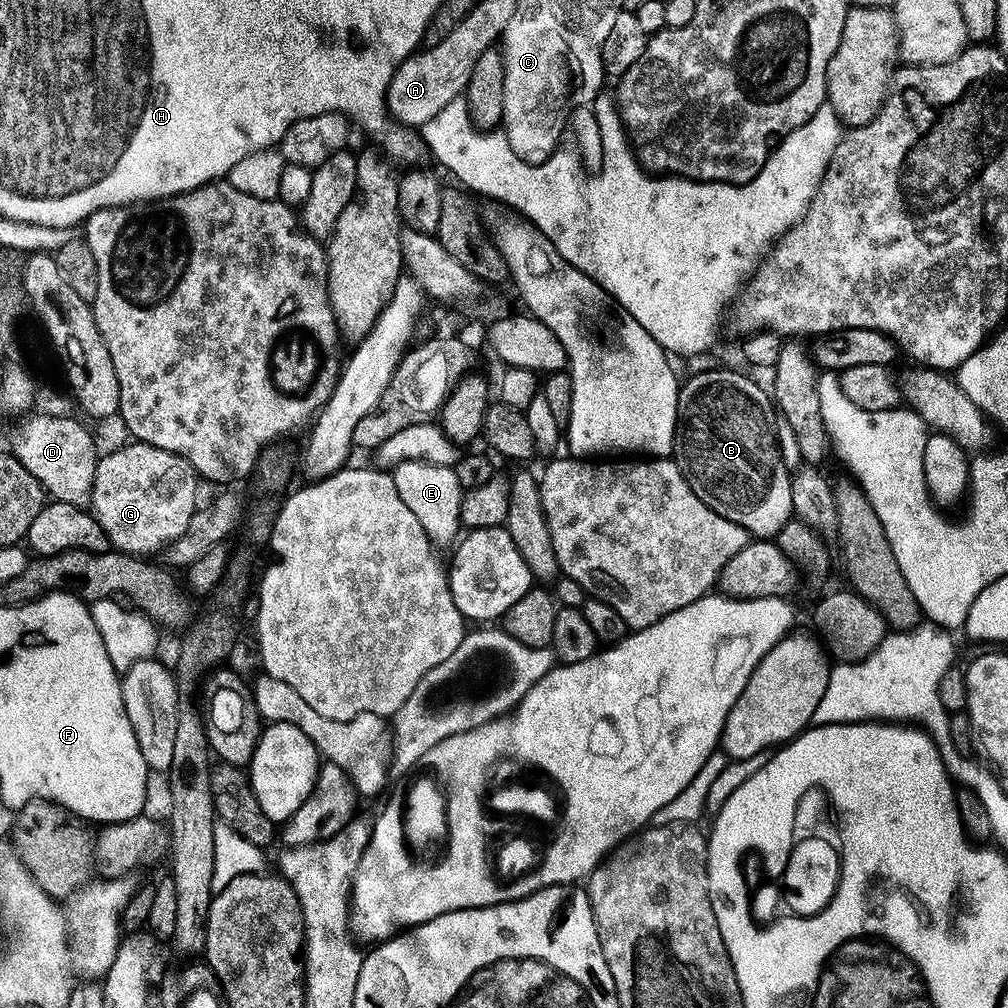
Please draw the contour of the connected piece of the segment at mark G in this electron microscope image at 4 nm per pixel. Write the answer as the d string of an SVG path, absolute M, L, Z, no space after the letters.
M131 442L99 457L94 470L90 512L101 524L109 538L111 547L117 552L127 552L130 556L147 557L147 552L167 549L190 526L198 507L196 501L196 468L185 456L162 450L153 444Z

